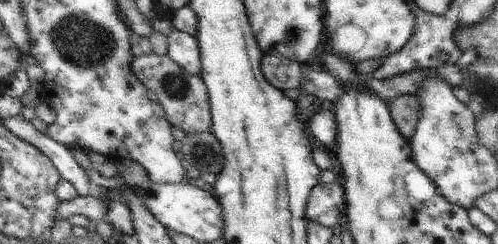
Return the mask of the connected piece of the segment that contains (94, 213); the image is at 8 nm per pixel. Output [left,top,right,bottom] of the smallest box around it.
[55,195,109,223]

